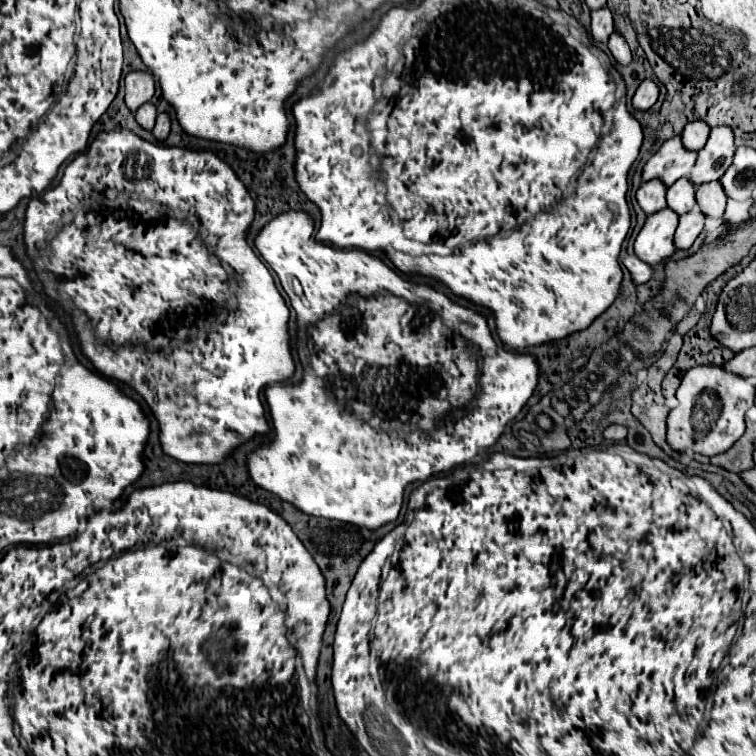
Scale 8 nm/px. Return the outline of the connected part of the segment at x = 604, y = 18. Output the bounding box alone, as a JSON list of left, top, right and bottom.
[591,8,613,44]

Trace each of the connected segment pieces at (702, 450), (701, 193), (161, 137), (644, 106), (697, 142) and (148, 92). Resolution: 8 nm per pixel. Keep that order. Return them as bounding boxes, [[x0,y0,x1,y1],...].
[[667,366,755,456],[697,182,727,218],[151,114,171,142],[631,80,659,112],[681,122,709,150],[125,72,155,112]]

